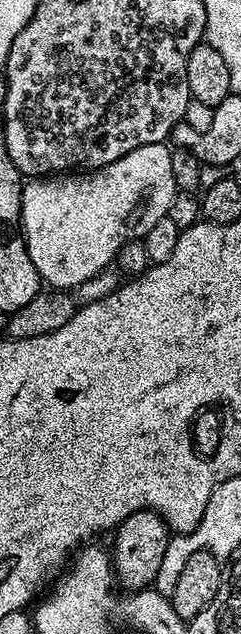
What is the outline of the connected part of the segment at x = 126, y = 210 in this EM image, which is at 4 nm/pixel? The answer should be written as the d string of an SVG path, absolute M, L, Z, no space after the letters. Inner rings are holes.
M164 142L142 144L142 148L126 152L126 156L99 170L36 176L23 183L22 212L18 222L22 227L24 248L30 256L33 270L40 273L49 287L68 292L103 274L113 265L116 253L127 244L128 238L143 239L144 234L158 224L158 220L168 216L170 200L174 200L177 191L174 172L170 168L171 155L172 150Z

